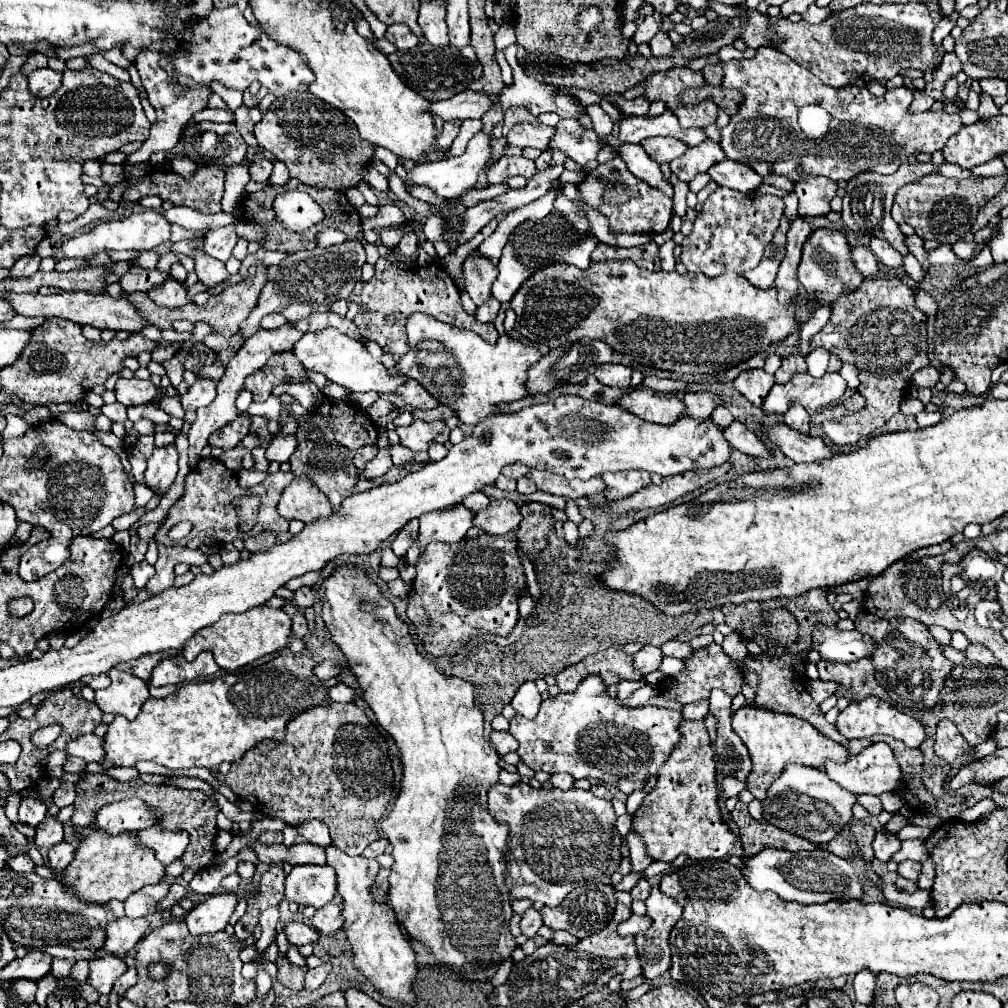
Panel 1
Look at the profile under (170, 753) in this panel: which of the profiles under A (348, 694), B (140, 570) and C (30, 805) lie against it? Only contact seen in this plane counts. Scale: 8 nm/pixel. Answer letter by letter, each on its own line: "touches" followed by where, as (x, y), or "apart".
A: touches (329, 695)
B: apart
C: apart

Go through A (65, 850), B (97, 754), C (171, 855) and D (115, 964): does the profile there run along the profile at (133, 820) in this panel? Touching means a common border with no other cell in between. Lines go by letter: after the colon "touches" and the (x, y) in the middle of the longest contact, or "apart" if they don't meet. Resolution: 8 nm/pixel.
A: apart
B: apart
C: touches (146, 827)
D: apart

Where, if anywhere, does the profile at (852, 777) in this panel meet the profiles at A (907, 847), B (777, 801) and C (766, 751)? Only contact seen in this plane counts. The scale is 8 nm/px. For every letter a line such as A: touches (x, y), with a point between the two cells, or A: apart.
A: apart
B: touches (838, 783)
C: touches (835, 761)

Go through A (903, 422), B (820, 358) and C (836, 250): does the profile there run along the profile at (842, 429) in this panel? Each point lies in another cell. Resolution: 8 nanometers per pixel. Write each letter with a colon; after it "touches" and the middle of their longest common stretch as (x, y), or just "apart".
A: touches (890, 418)
B: touches (820, 348)
C: touches (850, 292)

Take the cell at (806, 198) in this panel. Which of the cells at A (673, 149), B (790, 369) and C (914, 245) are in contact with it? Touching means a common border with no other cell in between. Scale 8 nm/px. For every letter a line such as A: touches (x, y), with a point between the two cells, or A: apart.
A: apart
B: apart
C: apart

